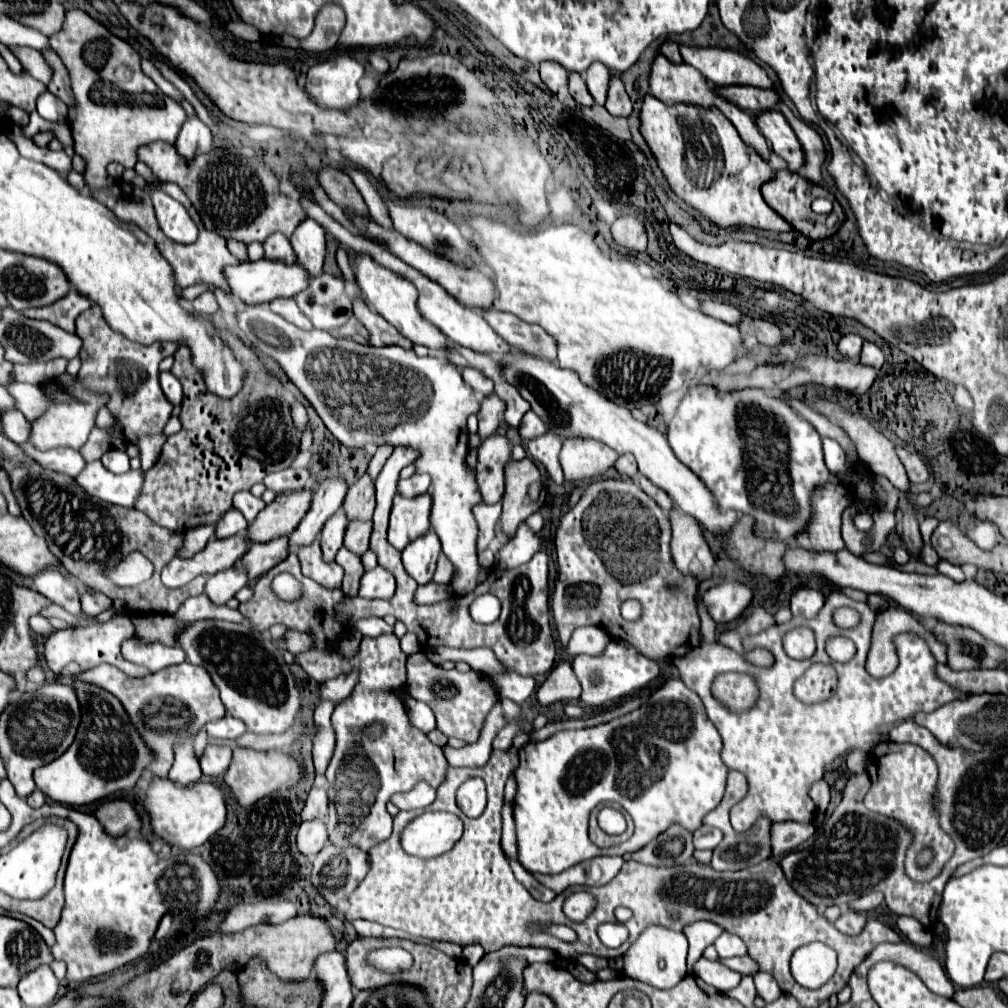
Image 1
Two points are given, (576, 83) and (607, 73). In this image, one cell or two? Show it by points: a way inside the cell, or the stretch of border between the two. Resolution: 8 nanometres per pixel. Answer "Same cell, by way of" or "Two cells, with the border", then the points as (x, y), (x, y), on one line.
Two cells, with the border (583, 75), (588, 90), (590, 91), (592, 98), (596, 101), (596, 105)

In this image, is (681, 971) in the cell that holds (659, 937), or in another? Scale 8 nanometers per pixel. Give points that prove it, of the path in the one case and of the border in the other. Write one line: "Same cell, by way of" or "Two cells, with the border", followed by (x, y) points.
Same cell, by way of (670, 954)

